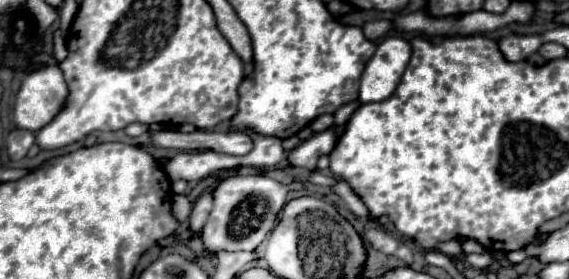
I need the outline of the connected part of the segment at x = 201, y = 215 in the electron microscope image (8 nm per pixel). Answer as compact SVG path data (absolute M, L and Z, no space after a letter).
M210 193L208 195L202 195L196 203L194 203L194 209L190 213L190 231L194 237L200 237L202 235L202 227L208 219L208 213L212 209L212 201L210 201Z

